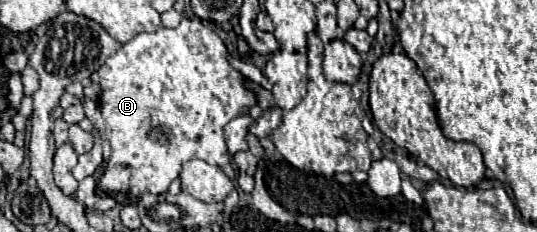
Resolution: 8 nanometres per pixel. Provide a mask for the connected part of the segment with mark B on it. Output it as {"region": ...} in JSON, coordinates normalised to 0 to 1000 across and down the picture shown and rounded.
{"region":[[[343,69],[339,95],[328,112],[328,121],[294,121],[291,138],[264,138],[257,147],[253,164],[246,164],[238,190],[231,190],[216,233],[209,233],[205,250],[197,250],[197,267],[182,293],[182,328],[186,328],[186,379],[190,379],[190,405],[186,405],[186,483],[194,500],[194,534],[197,534],[197,595],[205,603],[205,629],[209,629],[209,672],[197,707],[197,733],[194,750],[186,759],[182,776],[182,836],[209,836],[209,828],[238,828],[238,836],[250,836],[250,845],[261,845],[261,836],[305,836],[317,802],[317,784],[324,767],[331,767],[335,733],[339,733],[339,698],[346,690],[358,690],[358,681],[372,681],[395,716],[421,716],[428,707],[428,664],[425,664],[425,638],[421,638],[421,612],[417,612],[417,543],[439,509],[439,500],[451,500],[451,491],[462,491],[466,457],[477,457],[480,431],[477,431],[477,405],[462,379],[454,379],[454,328],[432,293],[428,276],[428,233],[425,233],[425,207],[417,198],[413,164],[387,129],[369,69]]]}

